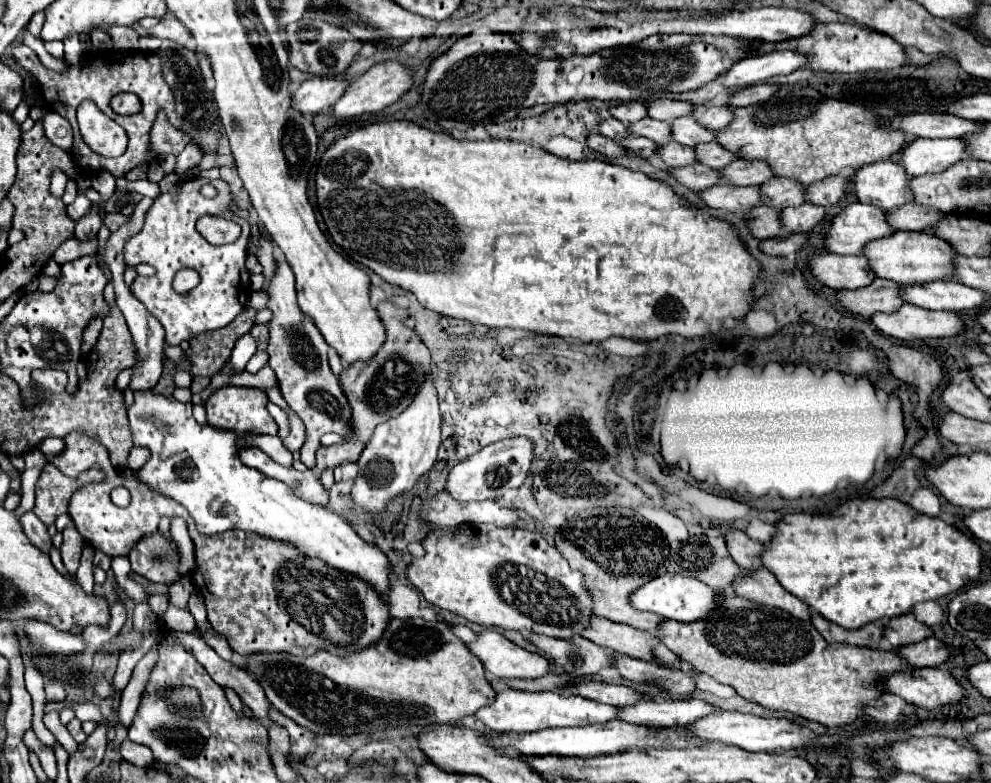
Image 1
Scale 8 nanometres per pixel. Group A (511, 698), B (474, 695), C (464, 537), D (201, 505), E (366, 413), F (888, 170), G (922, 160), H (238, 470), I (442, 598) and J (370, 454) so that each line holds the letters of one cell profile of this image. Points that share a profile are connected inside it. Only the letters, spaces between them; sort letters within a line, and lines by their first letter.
A
B
C I
D H
E
F
G
J

